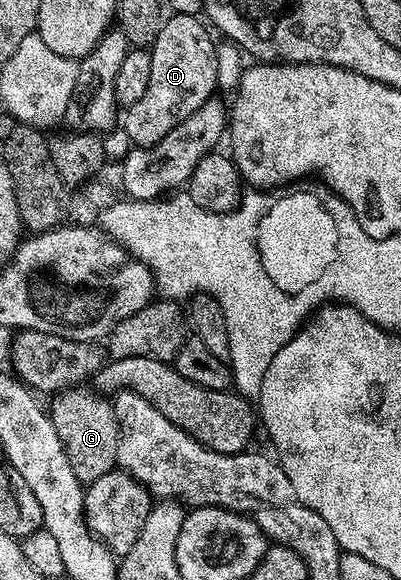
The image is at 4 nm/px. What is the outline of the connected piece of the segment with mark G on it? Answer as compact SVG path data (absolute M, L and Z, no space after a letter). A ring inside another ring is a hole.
M76 386L58 393L49 404L49 415L57 430L57 438L65 446L69 466L77 474L80 484L93 483L101 474L116 467L117 446L119 445L119 423L115 417L112 401L91 386Z

